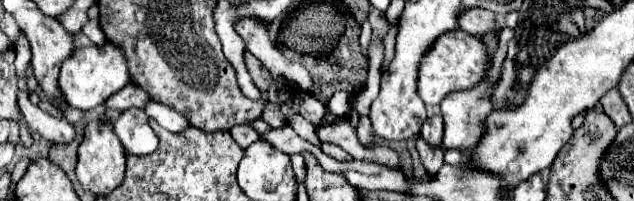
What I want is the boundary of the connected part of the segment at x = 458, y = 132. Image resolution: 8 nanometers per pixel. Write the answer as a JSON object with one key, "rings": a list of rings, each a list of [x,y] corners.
{"rings":[[[488,31],[480,37],[480,41],[486,45],[488,49],[488,67],[486,67],[486,75],[482,77],[482,81],[472,87],[472,89],[464,89],[464,91],[456,91],[456,93],[450,93],[442,99],[440,103],[440,111],[442,111],[442,117],[444,117],[444,137],[442,137],[442,147],[444,149],[458,149],[460,153],[468,153],[470,149],[474,149],[478,145],[478,141],[484,137],[484,121],[486,117],[492,113],[492,93],[494,93],[494,87],[498,85],[498,81],[490,83],[490,77],[488,77],[488,71],[492,69],[492,59],[494,59],[494,53],[496,53],[496,47],[498,47],[498,31]]]}

